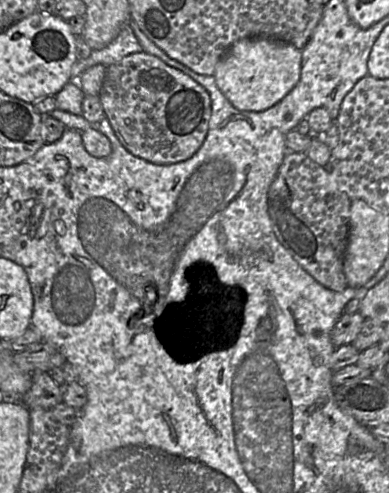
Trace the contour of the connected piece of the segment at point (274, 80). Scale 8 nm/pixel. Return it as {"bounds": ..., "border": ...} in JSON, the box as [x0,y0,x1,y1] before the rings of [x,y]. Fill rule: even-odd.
{"bounds":[216,37,302,112],"border":[[[246,37],[236,41],[216,66],[216,84],[231,104],[241,111],[262,112],[281,101],[299,82],[302,50],[267,37]]]}

